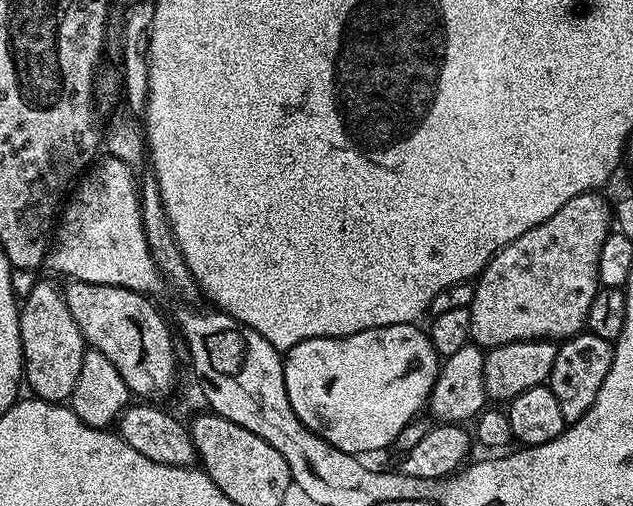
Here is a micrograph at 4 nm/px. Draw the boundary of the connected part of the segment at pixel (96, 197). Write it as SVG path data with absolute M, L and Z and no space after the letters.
M105 159L104 163L96 162L70 192L57 219L59 244L53 247L53 259L55 255L56 263L63 265L74 280L83 283L109 283L114 287L128 287L130 291L152 293L151 291L161 287L161 279L155 272L155 262L151 259L146 234L143 232L140 196L136 180L133 181L131 177L132 168L119 159Z

